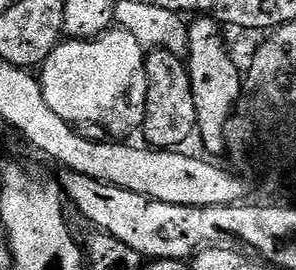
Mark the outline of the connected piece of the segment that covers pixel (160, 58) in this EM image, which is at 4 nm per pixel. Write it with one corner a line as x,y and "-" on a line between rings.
163,48
148,51
145,56
147,75
147,105
141,135
152,148
179,150
190,136
196,135
197,106
193,102
191,75
184,57

